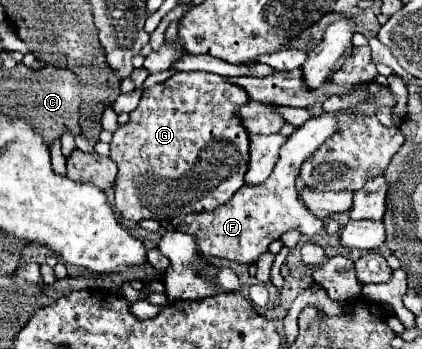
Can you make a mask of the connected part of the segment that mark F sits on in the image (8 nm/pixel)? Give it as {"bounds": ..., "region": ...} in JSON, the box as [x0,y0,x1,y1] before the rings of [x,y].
{"bounds":[172,85,396,263],"region":[[[382,85],[380,91],[370,93],[370,97],[366,101],[360,101],[348,109],[342,109],[342,111],[322,113],[320,117],[306,121],[282,145],[280,159],[278,159],[278,163],[276,163],[276,167],[266,183],[244,185],[242,189],[238,189],[238,193],[234,193],[234,197],[226,205],[220,205],[218,209],[208,211],[208,213],[190,213],[182,219],[174,219],[172,221],[174,227],[182,229],[186,233],[194,233],[198,237],[198,247],[202,249],[204,255],[224,257],[224,259],[230,259],[236,263],[256,263],[258,257],[268,249],[268,245],[272,241],[276,241],[288,229],[300,227],[300,231],[304,235],[308,235],[308,237],[316,235],[324,227],[324,221],[318,219],[316,215],[312,215],[308,209],[304,209],[304,205],[298,203],[298,195],[294,189],[294,183],[296,183],[298,173],[300,173],[300,165],[306,161],[306,157],[310,157],[314,151],[318,151],[318,147],[328,137],[338,133],[338,115],[340,113],[350,113],[356,117],[358,115],[372,117],[372,115],[376,115],[376,111],[380,107],[394,109],[394,105],[396,105],[396,97],[394,97],[392,89]]]}

